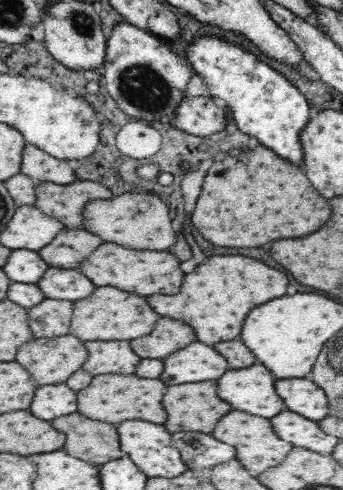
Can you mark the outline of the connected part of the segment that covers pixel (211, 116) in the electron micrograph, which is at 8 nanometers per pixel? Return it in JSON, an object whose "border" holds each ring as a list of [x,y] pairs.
{"border":[[[186,96],[181,101],[175,109],[173,122],[178,129],[203,138],[225,129],[226,110],[217,107],[210,97]]]}

